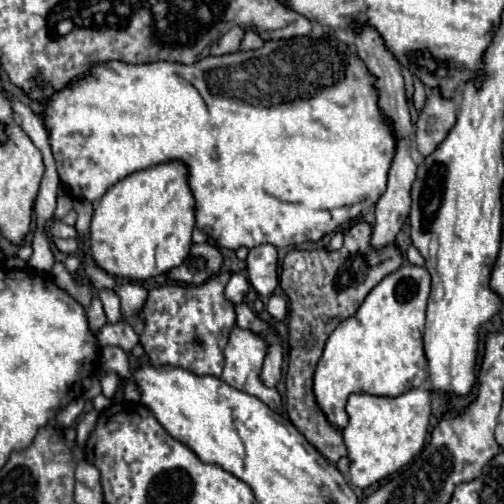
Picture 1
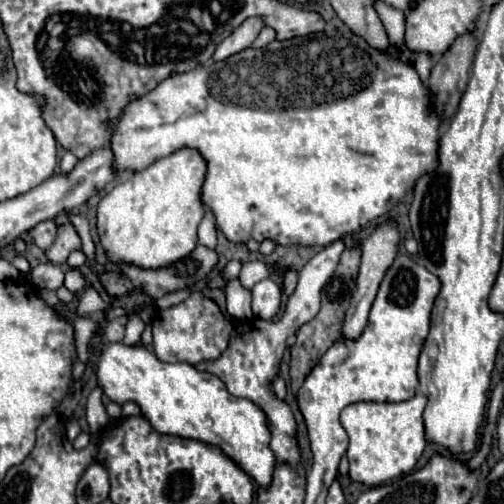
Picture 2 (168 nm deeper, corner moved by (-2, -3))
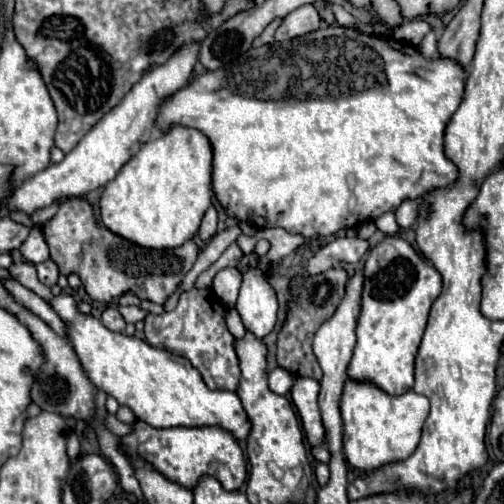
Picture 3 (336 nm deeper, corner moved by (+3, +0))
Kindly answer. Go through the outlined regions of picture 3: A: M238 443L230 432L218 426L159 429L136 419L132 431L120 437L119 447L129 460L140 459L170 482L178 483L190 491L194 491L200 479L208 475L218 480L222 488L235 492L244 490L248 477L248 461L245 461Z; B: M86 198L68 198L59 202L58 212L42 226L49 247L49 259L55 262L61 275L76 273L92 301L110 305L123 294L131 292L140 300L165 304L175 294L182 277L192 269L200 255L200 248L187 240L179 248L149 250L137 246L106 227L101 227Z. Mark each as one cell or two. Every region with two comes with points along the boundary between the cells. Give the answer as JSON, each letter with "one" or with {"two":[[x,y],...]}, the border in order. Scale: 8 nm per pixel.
{"A":"one","B":"one"}

